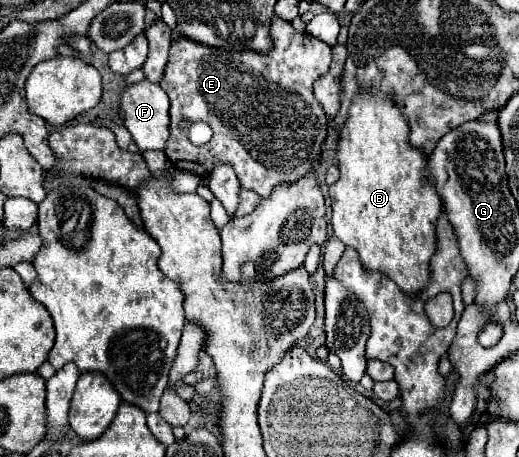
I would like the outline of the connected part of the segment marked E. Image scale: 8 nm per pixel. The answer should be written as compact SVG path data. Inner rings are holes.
M274 16L270 24L272 52L256 54L256 52L224 52L220 48L208 48L204 44L196 44L188 40L184 34L172 42L170 60L164 68L164 76L160 86L170 96L170 140L166 146L166 156L176 170L192 172L200 178L212 174L212 168L220 164L230 164L246 190L254 190L262 198L268 198L270 192L278 184L296 182L308 174L312 164L320 158L322 142L326 138L328 118L322 106L314 100L312 84L316 78L324 76L332 62L332 48L310 36L308 32L296 32L290 22ZM204 120L210 124L214 136L204 146L190 144L186 132L180 130L182 122L198 122Z

